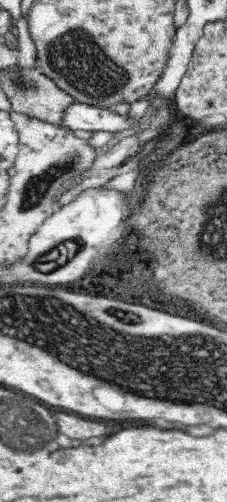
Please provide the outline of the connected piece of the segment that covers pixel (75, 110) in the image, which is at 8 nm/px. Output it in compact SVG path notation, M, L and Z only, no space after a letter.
M69 103L61 113L59 124L72 131L122 131L130 129L136 123L127 121L112 111L99 107L90 107L82 103Z

